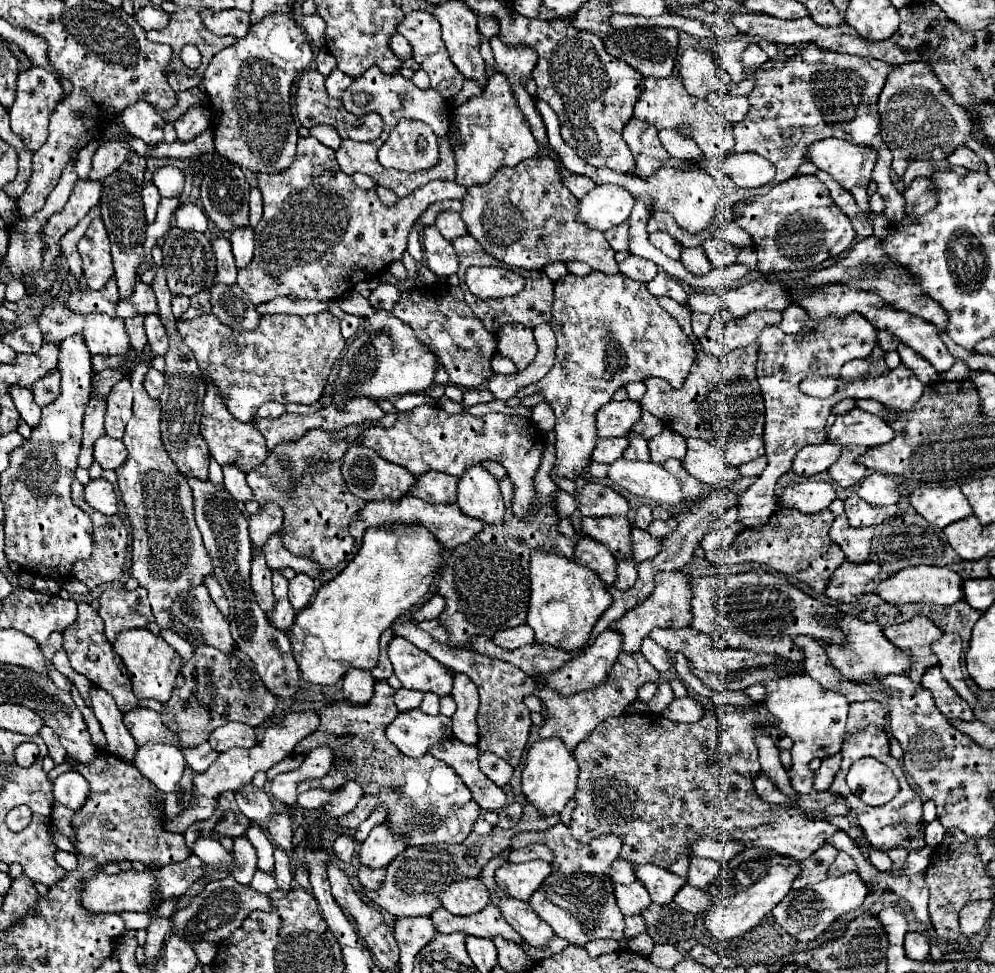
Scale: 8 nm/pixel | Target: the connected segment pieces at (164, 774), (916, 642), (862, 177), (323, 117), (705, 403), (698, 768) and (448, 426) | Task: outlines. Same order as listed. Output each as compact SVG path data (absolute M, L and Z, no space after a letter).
M146 743L136 749L132 765L144 777L148 777L160 791L170 793L170 791L174 791L176 783L182 779L186 761L176 745Z
M914 617L906 623L892 625L884 629L884 635L900 649L910 649L912 651L912 669L910 669L910 679L920 683L924 671L928 667L938 665L938 657L932 653L932 643L942 637L942 631L928 619L928 617Z
M828 137L828 139L822 139L822 141L814 143L810 147L810 153L806 155L806 159L812 161L820 171L830 173L846 191L852 193L852 197L856 199L860 211L866 217L872 217L874 215L874 211L870 209L870 197L868 197L868 191L866 189L868 189L868 183L870 183L872 169L876 165L876 157L878 157L878 151L874 147L852 145L846 139L836 139L836 137Z
M308 69L306 73L300 75L298 79L298 91L296 91L296 113L298 119L304 127L312 127L312 125L332 125L342 139L354 139L354 141L374 141L382 129L384 129L384 121L378 113L366 113L366 117L358 117L350 111L344 109L340 99L332 99L326 93L324 87L324 75L318 73L316 69Z
M658 297L658 303L680 323L696 347L696 361L682 389L672 389L668 381L658 377L646 379L648 391L644 395L644 409L656 415L668 429L680 433L686 439L698 437L718 445L724 451L728 465L740 467L742 463L764 455L764 401L756 381L756 345L736 349L724 357L706 355L698 337L692 333L690 309L670 301L668 297Z
M704 711L702 721L676 723L658 713L634 713L608 717L590 733L590 739L578 743L574 757L580 765L578 791L574 795L576 809L572 813L570 831L578 841L590 841L602 833L616 833L624 839L620 857L630 859L636 865L652 863L658 867L670 867L680 853L690 853L688 841L702 835L718 841L744 841L772 849L780 855L806 859L816 853L838 827L824 819L808 819L796 809L784 805L764 803L754 791L754 779L738 773L726 773L718 767L714 739L718 735L718 717L714 711Z
M420 405L412 411L398 413L398 421L394 427L368 427L358 439L366 447L372 447L386 461L402 465L416 477L432 469L460 477L466 467L486 459L494 459L504 465L508 477L514 481L514 515L524 519L526 513L532 511L532 477L542 459L544 437L528 417L502 413L490 413L484 417L472 417L468 413L448 415L436 405Z

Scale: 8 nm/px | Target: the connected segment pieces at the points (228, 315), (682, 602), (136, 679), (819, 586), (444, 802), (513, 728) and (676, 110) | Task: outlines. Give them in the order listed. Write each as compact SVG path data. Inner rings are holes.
M214 285L210 289L212 313L232 329L256 329L260 315L250 297L238 285Z
M682 571L658 573L656 575L656 587L654 587L652 595L646 601L642 601L640 605L636 605L634 609L630 609L622 619L612 623L612 629L618 629L622 633L622 637L624 637L622 651L626 651L626 653L640 651L642 639L654 627L688 627L692 623L690 601L692 601L692 589L690 589L688 577Z
M148 629L122 631L114 641L114 651L122 657L132 681L134 695L138 699L156 699L160 703L166 703L170 699L174 689L174 677L182 667L182 659L162 637L154 635Z
M778 509L766 525L760 525L758 529L746 527L732 545L720 549L722 561L726 561L726 565L736 565L736 563L766 565L772 571L808 583L816 593L824 593L830 575L846 559L842 549L838 549L838 545L834 545L834 541L830 541L828 537L832 521L834 515L830 509L824 509L816 515L802 515L800 511Z
M376 681L376 691L368 705L354 707L342 701L338 705L320 709L318 715L320 727L310 733L310 737L302 739L302 743L296 747L296 753L306 753L314 747L328 745L336 751L334 763L326 777L302 781L298 787L302 787L302 791L310 787L338 789L346 781L358 781L364 789L364 795L356 809L338 821L340 827L358 827L376 805L386 803L386 821L394 827L394 831L408 833L408 845L462 843L466 839L480 815L478 803L470 797L466 785L458 781L456 773L444 761L438 761L430 753L420 759L406 757L386 739L384 729L398 715L398 709L394 707L394 689L386 681Z
M394 623L392 629L394 629L396 635L412 641L416 647L430 653L442 665L454 669L456 673L466 673L476 683L478 693L480 693L480 709L478 709L480 741L478 741L478 747L484 749L484 751L494 751L498 757L508 761L512 767L518 767L522 753L526 749L526 743L528 743L528 731L532 727L530 711L528 711L528 707L524 705L522 699L526 695L538 691L538 685L534 683L534 679L528 677L526 673L522 673L518 667L506 663L506 661L490 659L486 655L468 651L468 649L456 649L456 647L450 647L450 645L442 645L442 643L434 641L428 633L424 633L414 623Z
M670 75L666 79L646 79L644 81L644 91L642 97L638 99L638 105L634 107L634 117L648 121L650 125L654 125L658 131L662 129L676 129L682 123L690 123L690 107L712 107L706 99L696 99L690 93L686 93L682 81L676 75Z

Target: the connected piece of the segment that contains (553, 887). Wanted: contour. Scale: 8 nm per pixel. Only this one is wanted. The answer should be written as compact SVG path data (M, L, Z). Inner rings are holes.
M550 873L530 897L532 909L544 919L558 937L568 939L572 945L584 947L592 939L622 939L624 915L614 901L614 883L606 875L590 873Z

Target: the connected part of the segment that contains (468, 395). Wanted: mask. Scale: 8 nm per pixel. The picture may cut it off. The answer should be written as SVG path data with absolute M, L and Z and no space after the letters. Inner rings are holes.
M468 389L464 393L464 405L466 407L472 407L476 403L488 403L492 399L494 399L494 395L488 389Z

